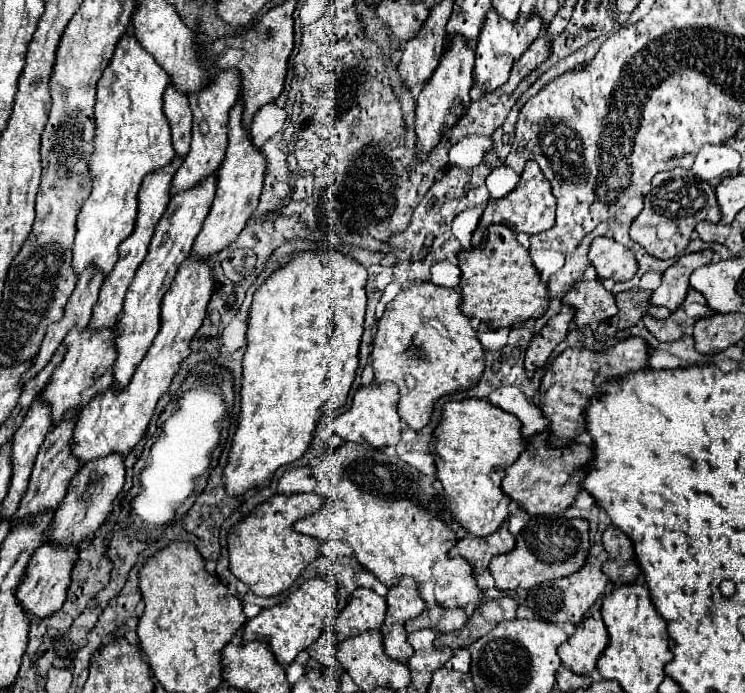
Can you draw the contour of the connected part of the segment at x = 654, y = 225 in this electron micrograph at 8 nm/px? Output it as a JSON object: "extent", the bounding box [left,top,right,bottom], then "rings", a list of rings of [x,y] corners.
{"extent":[630,168,720,260],"rings":[[[674,168],[652,178],[652,190],[644,196],[644,208],[630,226],[630,238],[658,260],[676,258],[688,246],[690,234],[698,222],[718,222],[720,218],[714,188],[708,182],[698,180],[690,170]]]}

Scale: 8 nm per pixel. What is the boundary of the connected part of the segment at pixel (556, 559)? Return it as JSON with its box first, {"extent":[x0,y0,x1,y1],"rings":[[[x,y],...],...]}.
{"extent":[490,516,588,590],"rings":[[[532,516],[528,518],[526,526],[520,530],[520,534],[516,536],[516,548],[508,554],[498,554],[490,560],[490,574],[496,580],[496,588],[498,590],[516,590],[516,588],[534,588],[542,582],[550,582],[556,578],[564,578],[570,576],[572,572],[580,570],[588,558],[588,522],[582,518],[564,518],[564,516]]]}

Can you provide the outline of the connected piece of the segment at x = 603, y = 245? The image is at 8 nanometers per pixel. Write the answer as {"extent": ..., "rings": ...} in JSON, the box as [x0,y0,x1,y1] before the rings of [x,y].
{"extent":[588,236,638,282],"rings":[[[606,236],[592,240],[588,250],[588,260],[596,268],[602,280],[612,278],[616,282],[626,282],[638,270],[634,254],[626,246],[618,244],[614,238]]]}

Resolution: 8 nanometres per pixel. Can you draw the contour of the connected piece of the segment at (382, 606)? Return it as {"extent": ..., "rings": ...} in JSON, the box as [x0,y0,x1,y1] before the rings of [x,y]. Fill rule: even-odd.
{"extent":[336,588,386,636],"rings":[[[356,588],[346,608],[336,620],[336,630],[344,636],[358,636],[366,630],[382,626],[386,614],[386,602],[370,588]]]}

